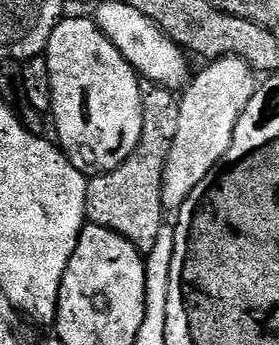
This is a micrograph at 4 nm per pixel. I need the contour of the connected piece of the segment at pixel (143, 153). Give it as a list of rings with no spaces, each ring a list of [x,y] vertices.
[[[149,82],[142,84],[142,113],[144,126],[136,150],[119,168],[102,176],[89,177],[84,188],[84,216],[89,223],[104,226],[120,234],[140,253],[147,254],[156,245],[159,231],[164,224],[162,207],[162,183],[164,166],[168,166],[168,154],[172,142],[176,142],[176,129],[180,123],[179,97],[169,88]]]

